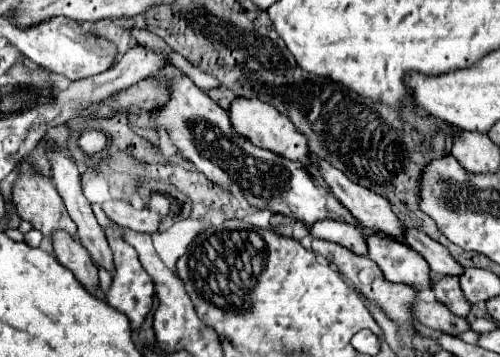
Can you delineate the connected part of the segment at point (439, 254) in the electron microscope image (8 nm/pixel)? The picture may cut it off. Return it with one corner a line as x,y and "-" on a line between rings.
406,228
406,238
402,238
402,240
426,258
426,262
430,264
430,270
434,274
438,274
438,276
446,276
446,274
460,276
462,274
464,268
450,256
450,252
442,244
438,244
430,236
426,236
422,230

